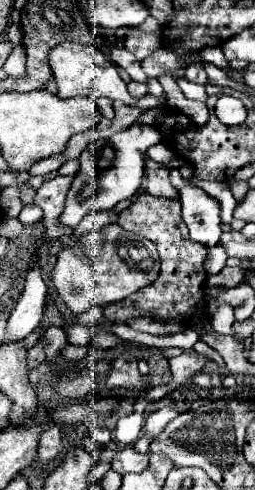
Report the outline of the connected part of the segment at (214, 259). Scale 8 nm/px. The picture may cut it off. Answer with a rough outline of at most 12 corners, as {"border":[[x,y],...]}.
{"border":[[222,245],[208,249],[205,260],[207,276],[218,274],[226,266]]}

